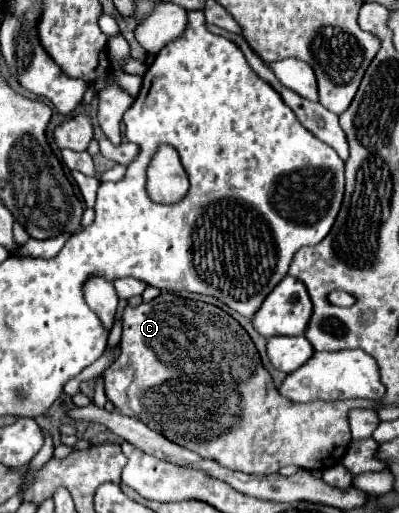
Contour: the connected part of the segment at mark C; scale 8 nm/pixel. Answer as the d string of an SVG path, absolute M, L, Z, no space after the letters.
M161 291L161 295L149 303L125 307L119 347L119 357L103 373L105 393L115 409L231 471L269 475L285 465L297 465L309 471L333 467L341 463L351 443L347 413L353 407L369 407L369 401L295 403L279 395L277 389L273 389L273 379L263 367L255 343L229 313L203 301L177 297L169 291Z

